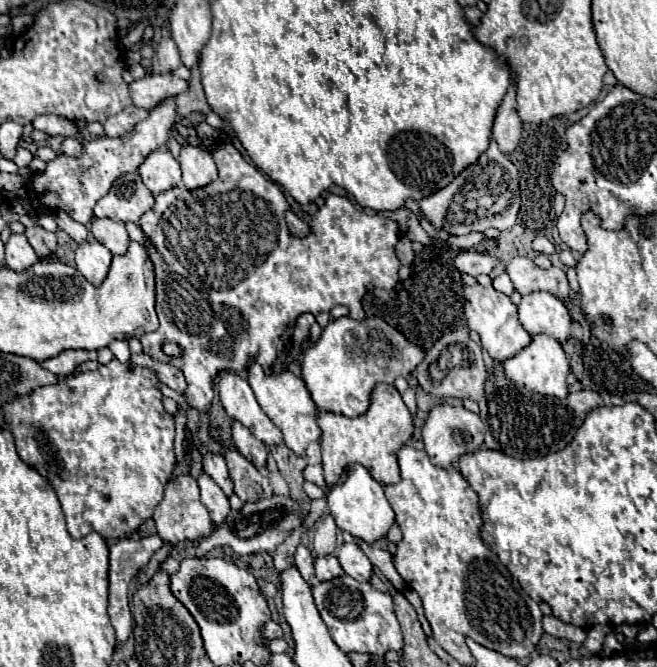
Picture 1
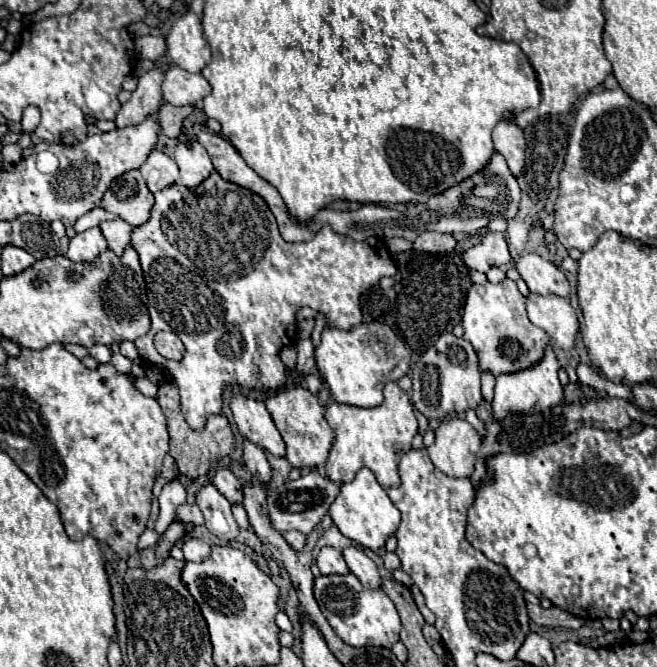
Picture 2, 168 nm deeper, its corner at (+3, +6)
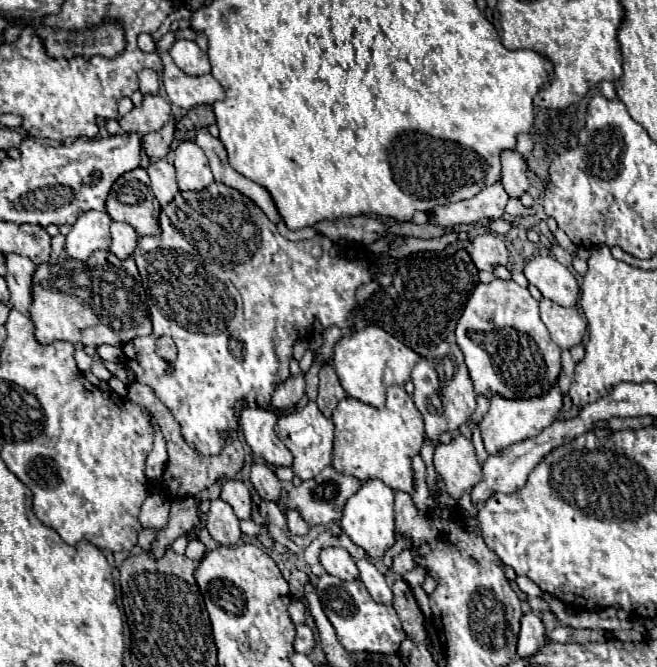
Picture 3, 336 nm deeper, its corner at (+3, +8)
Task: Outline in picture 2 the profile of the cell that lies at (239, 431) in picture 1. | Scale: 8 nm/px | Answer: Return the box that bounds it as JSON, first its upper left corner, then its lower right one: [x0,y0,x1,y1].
[243,440,271,484]

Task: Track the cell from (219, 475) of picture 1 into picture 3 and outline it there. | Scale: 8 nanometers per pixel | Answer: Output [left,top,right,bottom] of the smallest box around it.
[221,480,251,518]

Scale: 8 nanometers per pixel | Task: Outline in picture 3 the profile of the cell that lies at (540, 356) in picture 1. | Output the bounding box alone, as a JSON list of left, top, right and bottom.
[481,384,561,454]

